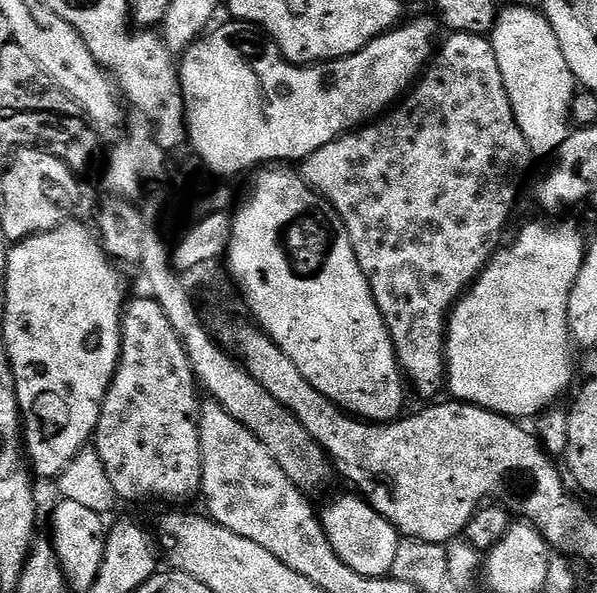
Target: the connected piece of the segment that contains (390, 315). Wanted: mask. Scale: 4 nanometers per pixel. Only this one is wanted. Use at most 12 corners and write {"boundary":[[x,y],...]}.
{"boundary":[[492,40],[440,42],[302,179],[412,392],[502,244],[529,144]]}

